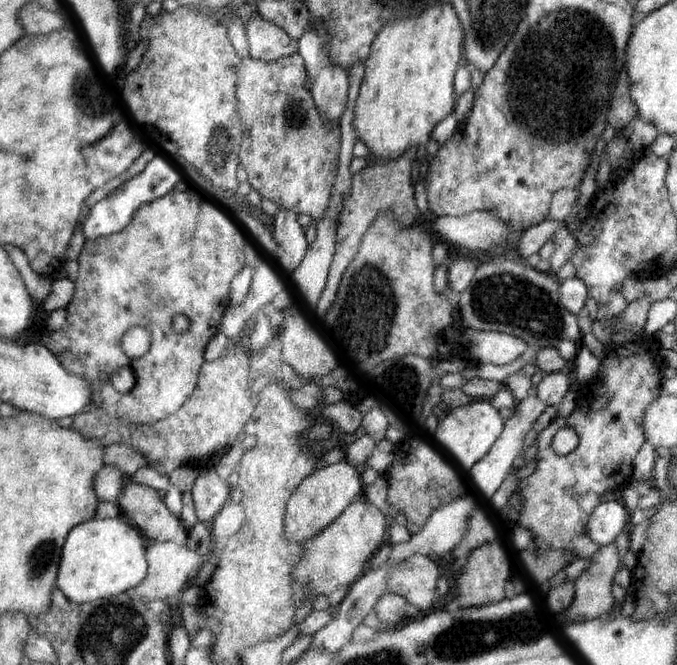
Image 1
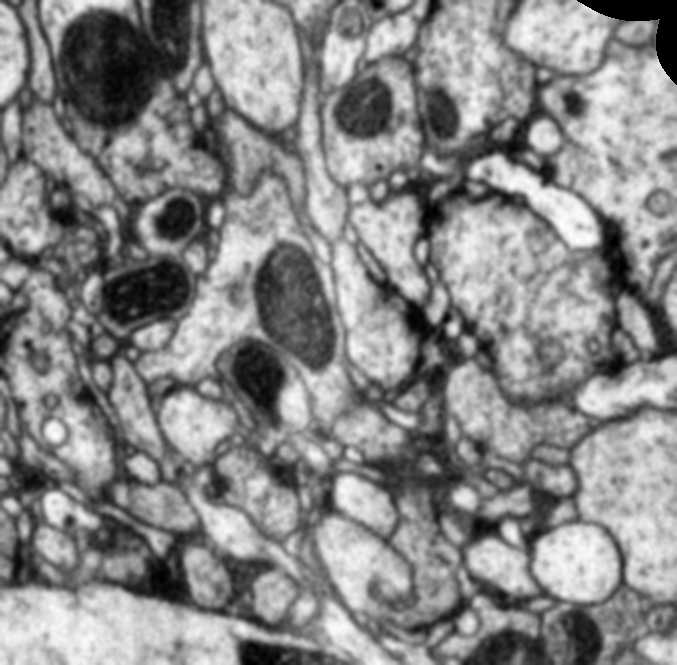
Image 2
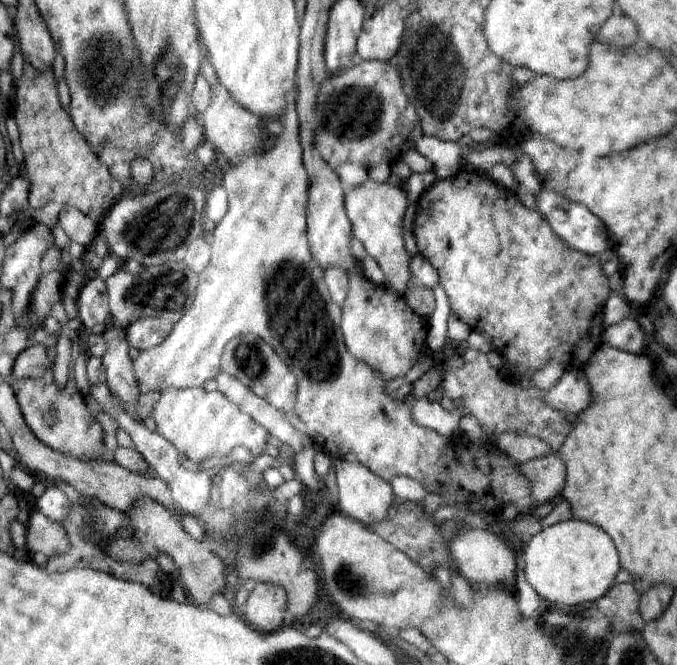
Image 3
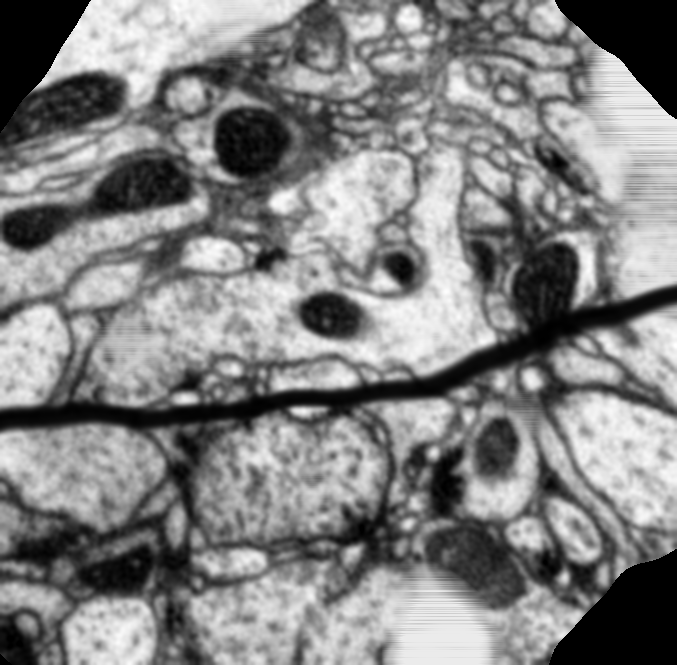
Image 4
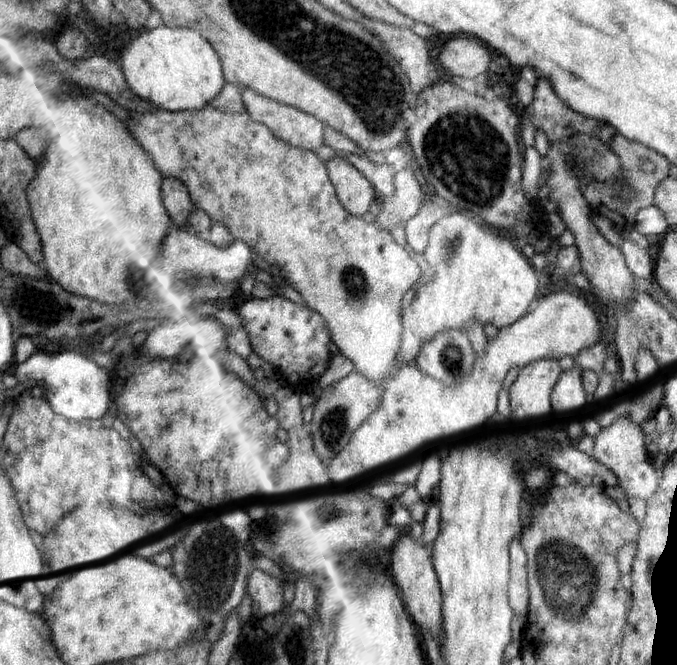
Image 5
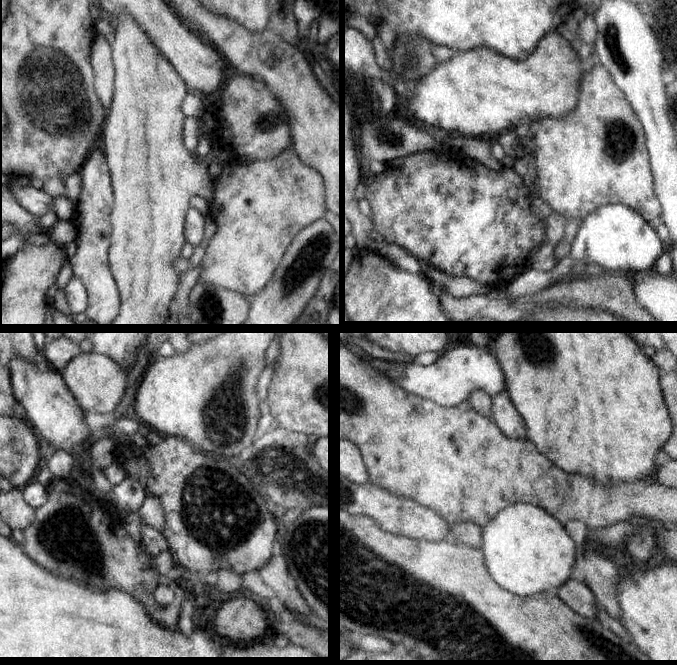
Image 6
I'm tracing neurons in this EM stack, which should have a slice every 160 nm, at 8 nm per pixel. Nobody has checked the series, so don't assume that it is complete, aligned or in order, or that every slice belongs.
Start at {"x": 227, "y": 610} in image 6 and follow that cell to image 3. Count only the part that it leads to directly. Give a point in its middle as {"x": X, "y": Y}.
{"x": 266, "y": 607}

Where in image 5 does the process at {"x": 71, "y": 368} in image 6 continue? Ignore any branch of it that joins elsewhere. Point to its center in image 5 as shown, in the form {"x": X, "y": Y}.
{"x": 277, "y": 198}

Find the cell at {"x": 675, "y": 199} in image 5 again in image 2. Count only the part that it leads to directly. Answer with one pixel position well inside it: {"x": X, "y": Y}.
{"x": 58, "y": 548}

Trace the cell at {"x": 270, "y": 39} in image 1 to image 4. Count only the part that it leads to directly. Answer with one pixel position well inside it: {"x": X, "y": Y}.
{"x": 530, "y": 538}

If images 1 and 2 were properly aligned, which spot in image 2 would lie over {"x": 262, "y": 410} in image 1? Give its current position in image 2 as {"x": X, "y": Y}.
{"x": 431, "y": 423}

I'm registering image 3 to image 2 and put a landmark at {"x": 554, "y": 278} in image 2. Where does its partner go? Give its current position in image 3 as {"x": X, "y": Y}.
{"x": 554, "y": 278}

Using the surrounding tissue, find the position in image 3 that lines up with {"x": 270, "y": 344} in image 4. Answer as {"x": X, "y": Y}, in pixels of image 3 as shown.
{"x": 382, "y": 391}

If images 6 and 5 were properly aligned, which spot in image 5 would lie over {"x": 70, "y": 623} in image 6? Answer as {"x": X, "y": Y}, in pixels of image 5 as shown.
{"x": 642, "y": 83}

